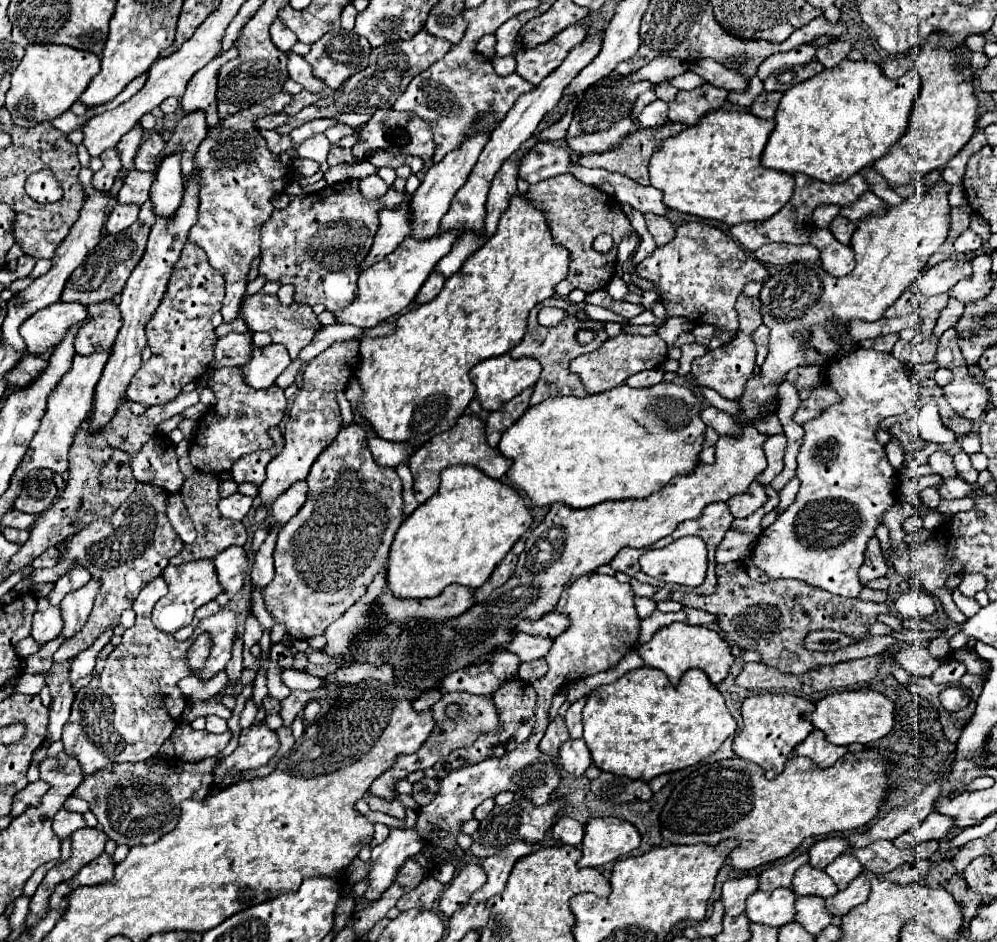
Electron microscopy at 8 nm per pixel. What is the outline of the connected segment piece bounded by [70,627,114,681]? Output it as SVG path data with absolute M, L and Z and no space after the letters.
M110 627L104 635L100 635L98 641L94 641L94 645L92 645L90 649L82 651L80 655L76 655L76 657L72 659L72 669L70 669L70 679L72 679L72 681L78 681L80 677L86 677L86 675L92 673L92 669L94 669L94 665L96 665L98 653L102 651L104 645L110 643L112 637L114 637L114 627Z

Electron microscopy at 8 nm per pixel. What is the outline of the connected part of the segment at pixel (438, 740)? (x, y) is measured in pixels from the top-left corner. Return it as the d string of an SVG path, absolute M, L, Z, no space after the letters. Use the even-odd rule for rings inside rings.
M446 693L442 695L442 699L432 707L434 711L434 719L438 721L438 727L434 729L434 733L430 735L430 739L412 755L402 755L396 759L394 767L390 771L386 771L382 777L378 777L372 787L370 787L370 795L382 799L382 801L394 801L398 791L396 791L396 783L400 779L406 779L412 771L424 771L428 767L432 767L440 757L446 757L450 755L454 749L460 749L460 747L468 747L470 743L476 741L476 737L480 733L498 733L498 727L500 727L500 721L498 721L498 711L492 703L492 697L490 695L470 695L470 693ZM450 703L458 703L460 707L460 715L456 719L450 719L446 717L446 707Z

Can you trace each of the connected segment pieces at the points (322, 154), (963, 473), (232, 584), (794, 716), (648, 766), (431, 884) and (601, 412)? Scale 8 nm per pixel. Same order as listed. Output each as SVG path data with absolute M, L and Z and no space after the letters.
M316 133L316 135L312 135L312 137L308 137L306 141L300 143L298 157L308 157L308 159L314 159L318 163L324 163L328 151L330 151L330 143L328 143L326 135Z
M964 451L954 455L954 467L956 467L956 473L960 479L966 479L968 483L976 483L979 472L972 467L972 461Z
M228 547L226 551L214 557L220 585L228 597L234 597L242 585L248 571L248 553L244 547Z
M772 693L750 695L744 699L740 711L742 711L744 727L734 737L734 745L732 745L734 753L742 759L748 759L764 767L766 777L776 777L778 773L782 773L794 747L802 743L814 729L812 723L802 717L802 713L814 711L814 703L796 695L772 695Z
M650 667L628 671L618 681L596 687L584 707L582 723L584 741L598 769L642 781L650 781L656 775L696 765L704 757L712 755L736 729L736 719L730 715L722 693L710 683L704 671L688 669L680 683L672 685L662 671Z
M428 877L416 889L412 889L406 895L402 895L398 899L396 907L400 911L408 911L408 909L432 909L434 901L440 899L442 891L444 891L444 885L438 883L434 877Z
M658 383L646 389L620 385L614 391L592 397L556 397L530 407L504 435L498 445L514 463L508 479L538 507L562 501L574 509L594 507L614 499L644 499L664 487L672 477L690 475L698 465L706 425L700 419L702 401L690 387Z

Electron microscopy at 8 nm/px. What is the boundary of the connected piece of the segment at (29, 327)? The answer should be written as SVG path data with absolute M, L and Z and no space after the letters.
M52 303L50 307L34 313L22 327L20 335L32 355L44 355L62 341L62 335L76 323L86 319L86 307L80 303Z

